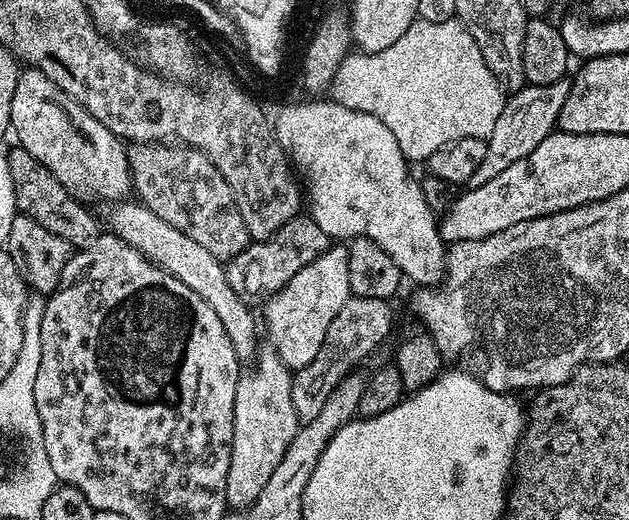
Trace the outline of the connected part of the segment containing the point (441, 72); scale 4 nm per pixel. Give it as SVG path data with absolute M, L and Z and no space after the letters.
M456 18L447 22L416 19L407 34L403 34L399 42L391 42L387 50L358 51L345 56L333 79L331 96L338 104L351 110L379 118L379 122L383 122L383 126L395 134L395 142L399 142L399 150L403 150L409 162L428 161L429 156L439 150L439 146L447 146L447 142L455 138L485 140L491 130L495 130L495 121L507 99L495 74L491 74L487 62L483 62L483 54L479 54L475 38L471 38L471 34Z

